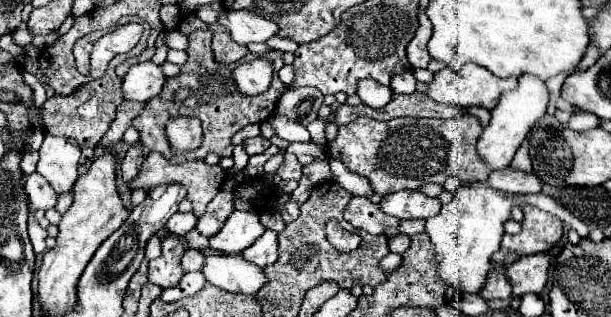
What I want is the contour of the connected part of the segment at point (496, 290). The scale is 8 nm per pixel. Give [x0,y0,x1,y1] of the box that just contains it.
[480,271,512,301]

